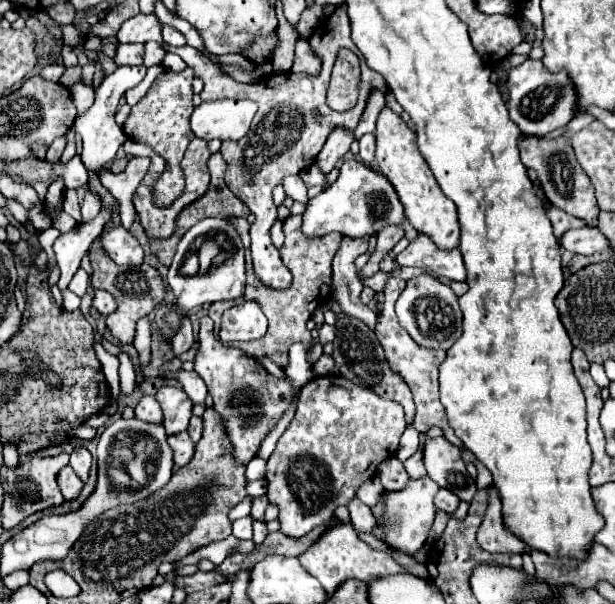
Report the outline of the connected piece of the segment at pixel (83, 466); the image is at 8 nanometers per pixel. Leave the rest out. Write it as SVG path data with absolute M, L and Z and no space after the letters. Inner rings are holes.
M76 446L70 454L70 466L74 468L74 472L78 474L78 478L82 482L86 482L88 472L90 472L90 464L92 464L92 456L84 446Z

